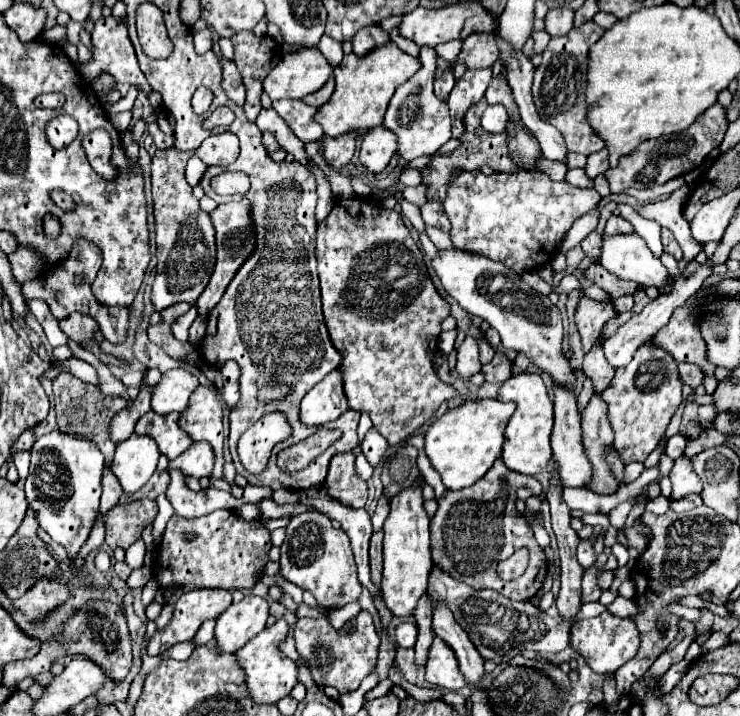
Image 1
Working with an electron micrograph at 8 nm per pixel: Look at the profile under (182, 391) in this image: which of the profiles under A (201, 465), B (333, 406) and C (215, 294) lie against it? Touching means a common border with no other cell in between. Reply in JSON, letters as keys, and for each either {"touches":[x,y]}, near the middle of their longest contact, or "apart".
{"A":"apart","B":"apart","C":"apart"}

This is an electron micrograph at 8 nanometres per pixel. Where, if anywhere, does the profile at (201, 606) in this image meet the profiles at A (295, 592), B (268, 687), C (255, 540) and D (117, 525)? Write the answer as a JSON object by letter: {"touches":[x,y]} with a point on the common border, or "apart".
{"A":"apart","B":"apart","C":{"touches":[191,591]},"D":"apart"}

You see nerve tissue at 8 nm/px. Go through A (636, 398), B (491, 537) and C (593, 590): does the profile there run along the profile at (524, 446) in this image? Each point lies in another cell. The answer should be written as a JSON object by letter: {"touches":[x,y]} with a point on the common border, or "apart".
{"A":"apart","B":{"touches":[514,470]},"C":"apart"}

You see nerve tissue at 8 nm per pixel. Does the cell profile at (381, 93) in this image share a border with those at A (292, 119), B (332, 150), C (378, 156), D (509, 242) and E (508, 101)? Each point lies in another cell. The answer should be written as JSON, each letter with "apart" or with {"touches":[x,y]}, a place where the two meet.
{"A":{"touches":[318,123]},"B":{"touches":[341,135]},"C":{"touches":[370,128]},"D":"apart","E":"apart"}

